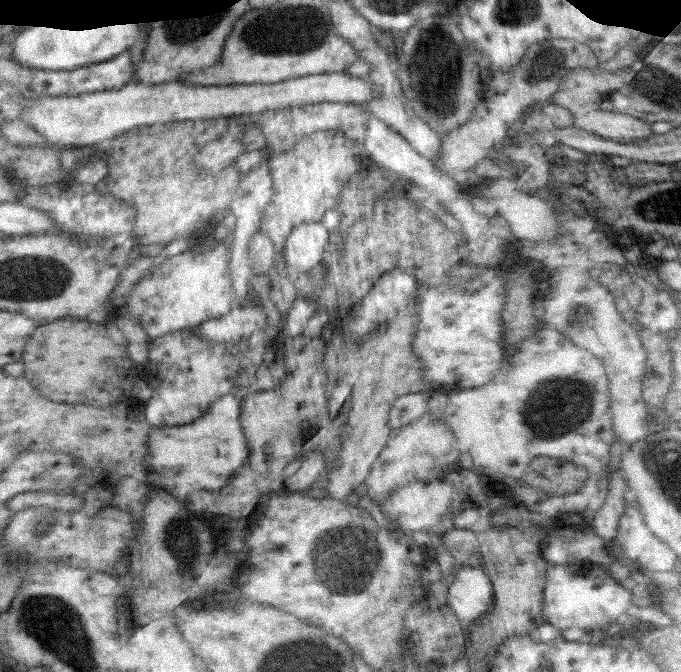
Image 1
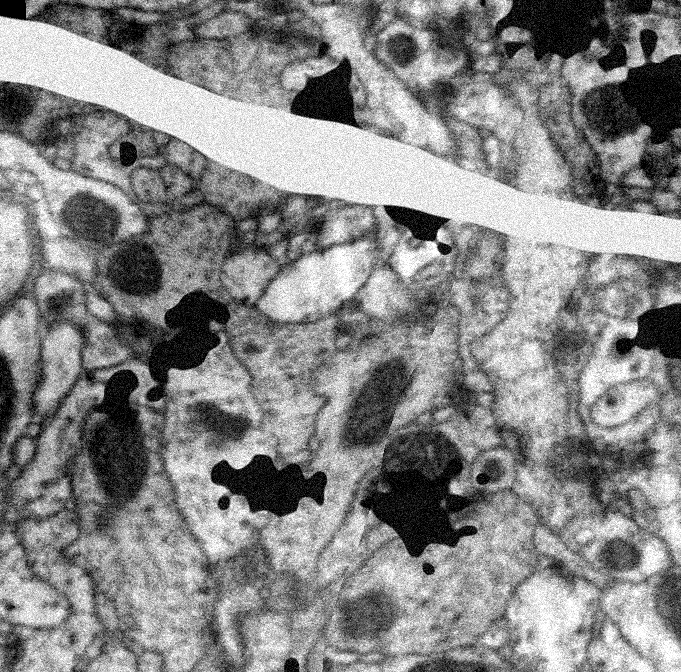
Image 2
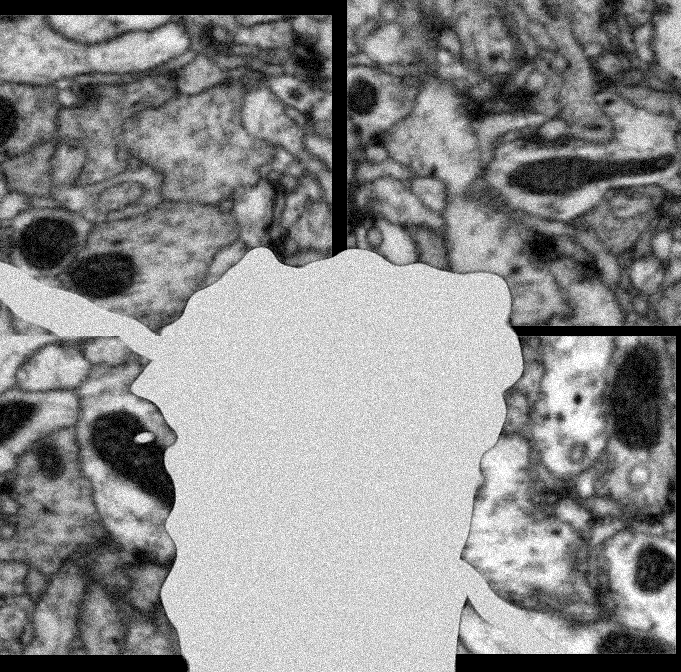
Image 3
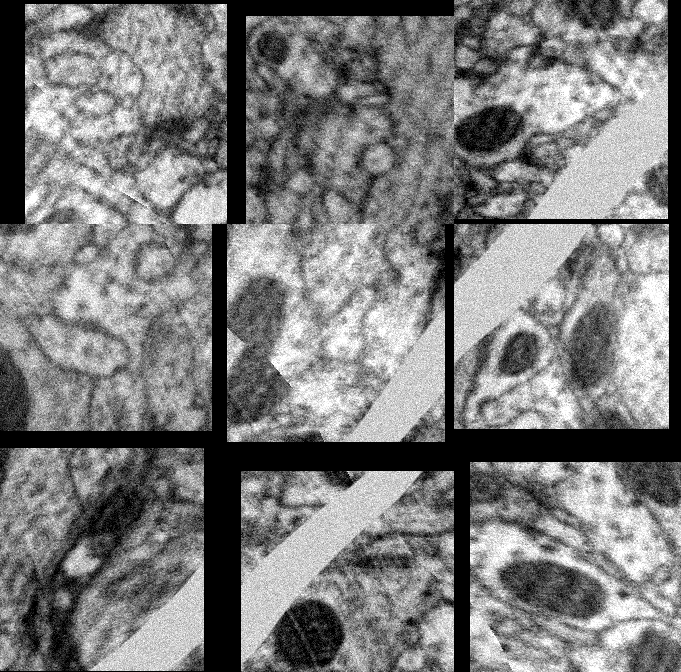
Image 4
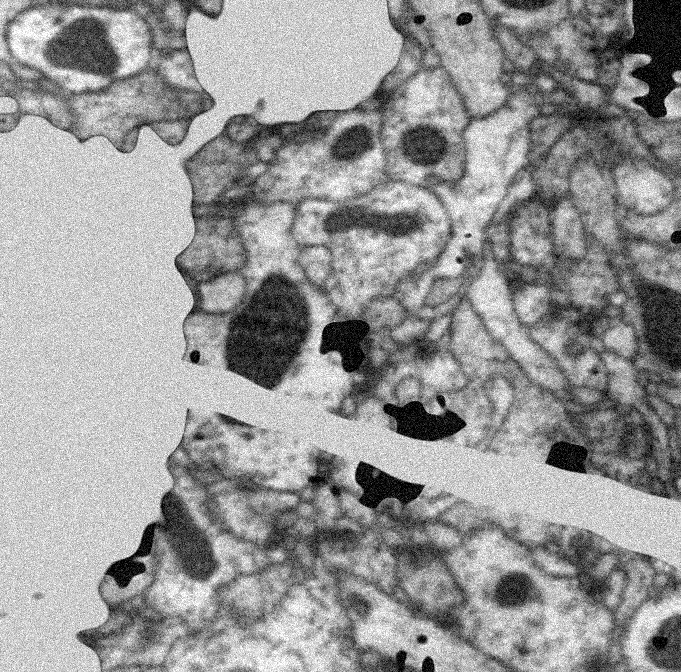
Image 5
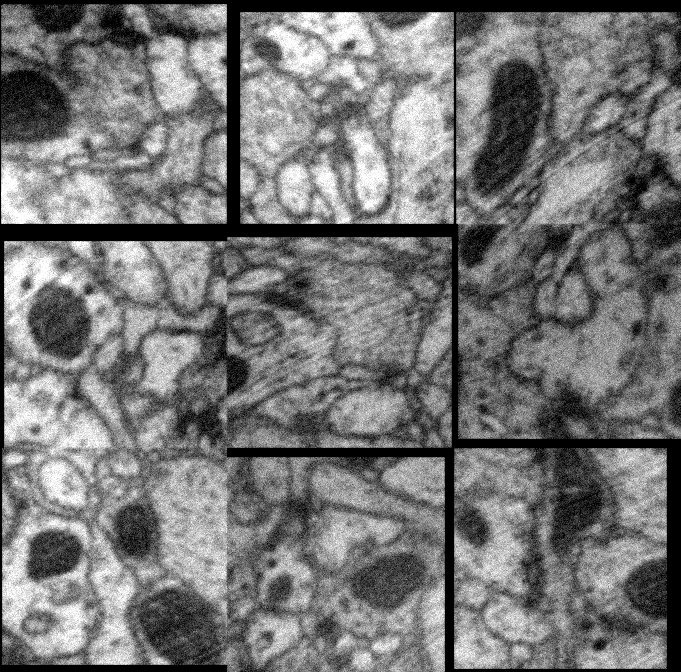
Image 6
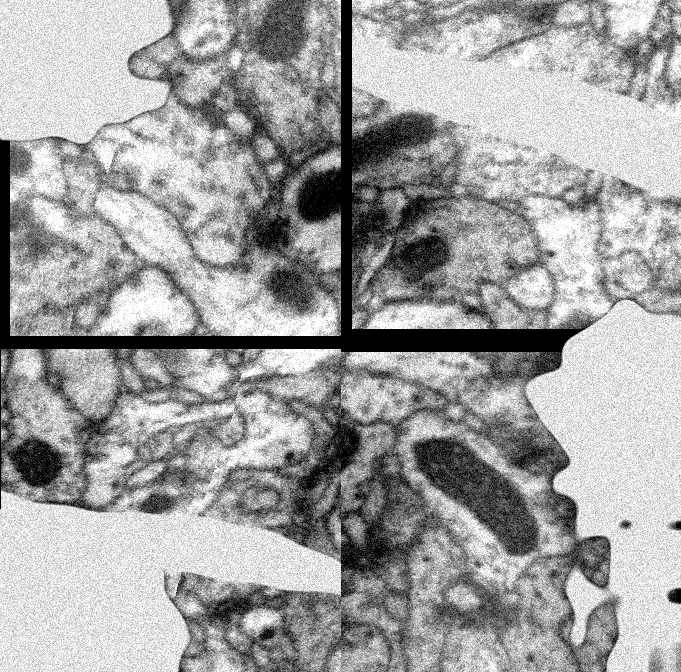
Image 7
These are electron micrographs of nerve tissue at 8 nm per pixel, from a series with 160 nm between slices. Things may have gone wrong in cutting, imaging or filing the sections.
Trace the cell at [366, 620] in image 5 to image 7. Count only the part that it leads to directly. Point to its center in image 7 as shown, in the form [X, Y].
[262, 305]

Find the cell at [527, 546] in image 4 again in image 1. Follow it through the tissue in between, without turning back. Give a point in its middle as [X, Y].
[577, 596]

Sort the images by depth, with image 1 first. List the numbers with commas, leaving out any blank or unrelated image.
1, 6, 4, 2, 3, 7, 5

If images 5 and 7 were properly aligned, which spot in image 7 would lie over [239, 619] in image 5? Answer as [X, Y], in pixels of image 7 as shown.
[553, 604]

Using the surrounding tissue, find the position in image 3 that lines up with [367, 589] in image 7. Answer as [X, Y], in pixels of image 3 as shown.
[17, 553]

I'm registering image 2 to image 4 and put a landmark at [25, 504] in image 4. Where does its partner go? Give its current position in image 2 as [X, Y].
[170, 533]

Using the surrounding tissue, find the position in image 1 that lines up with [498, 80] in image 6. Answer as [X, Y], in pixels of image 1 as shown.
[300, 421]

